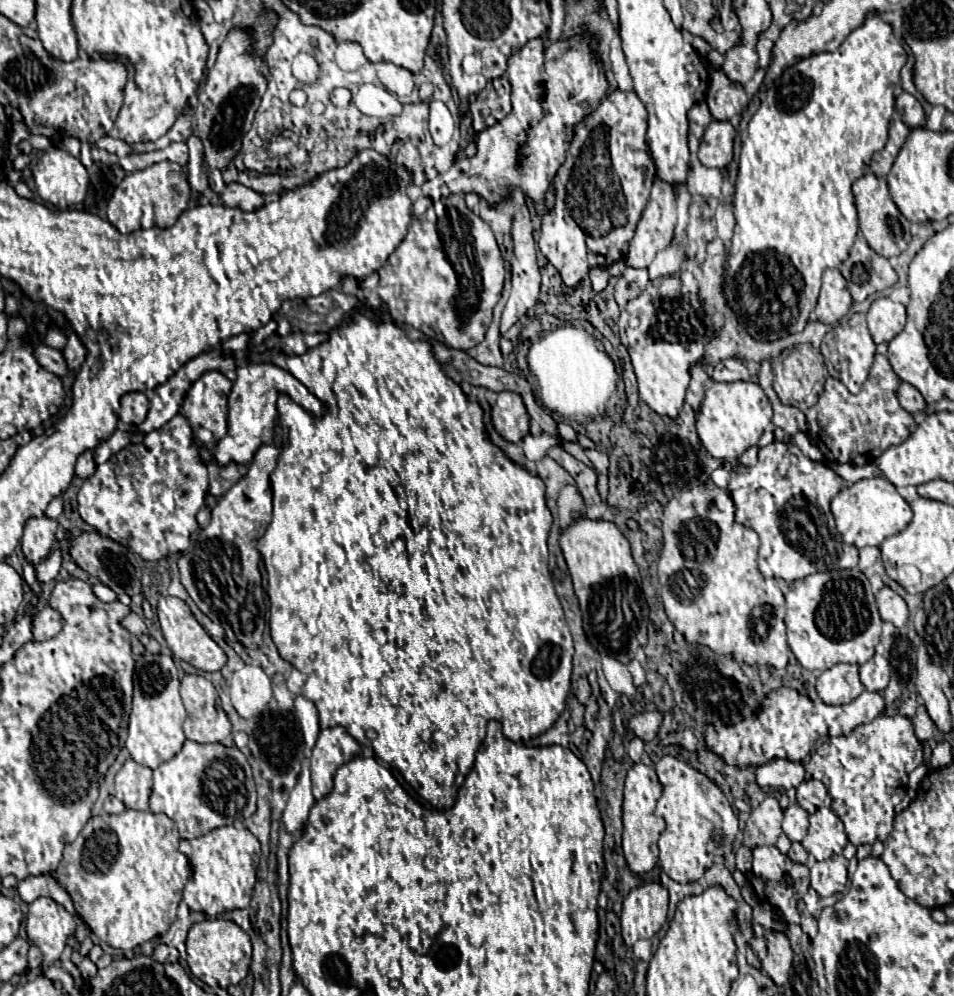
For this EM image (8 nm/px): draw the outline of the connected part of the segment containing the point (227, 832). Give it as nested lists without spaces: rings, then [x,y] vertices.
[[[221,826],[205,836],[181,840],[179,850],[189,858],[189,864],[193,868],[193,878],[185,884],[182,894],[182,900],[189,906],[189,910],[216,917],[217,914],[249,906],[261,848],[259,840],[247,828]]]

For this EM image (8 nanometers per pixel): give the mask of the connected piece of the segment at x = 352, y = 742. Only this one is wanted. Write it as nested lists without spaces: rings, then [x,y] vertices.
[[[333,726],[319,732],[317,744],[311,752],[311,782],[313,782],[313,796],[319,800],[323,798],[333,786],[335,770],[361,754],[361,744],[343,728]]]

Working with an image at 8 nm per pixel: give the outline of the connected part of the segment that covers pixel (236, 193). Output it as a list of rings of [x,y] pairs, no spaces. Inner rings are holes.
[[[227,184],[225,192],[221,194],[221,200],[229,208],[241,208],[241,210],[255,210],[255,206],[263,204],[263,196],[255,194],[255,190],[239,184]]]

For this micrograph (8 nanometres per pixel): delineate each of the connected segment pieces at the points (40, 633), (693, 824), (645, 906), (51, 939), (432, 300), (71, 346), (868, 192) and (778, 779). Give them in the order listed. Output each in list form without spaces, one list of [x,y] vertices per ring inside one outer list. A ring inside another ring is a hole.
[[[45,606],[43,610],[39,610],[39,612],[33,616],[33,640],[35,640],[35,642],[49,640],[49,638],[53,638],[59,630],[61,630],[59,614],[55,614],[55,610],[51,610],[49,606]]]
[[[663,756],[655,764],[655,770],[659,782],[665,786],[657,804],[657,814],[667,822],[667,828],[659,838],[661,870],[679,884],[695,882],[703,878],[705,870],[709,870],[719,856],[725,858],[733,852],[733,842],[739,832],[737,816],[723,790],[687,762]]]
[[[645,882],[633,888],[623,900],[621,935],[627,946],[637,940],[653,938],[667,920],[669,893],[657,882]]]
[[[37,898],[27,912],[27,938],[43,952],[42,972],[59,960],[67,938],[75,934],[77,916],[51,898]]]
[[[453,196],[447,200],[443,214],[441,210],[437,210],[437,206],[433,206],[425,214],[411,220],[409,232],[401,246],[391,254],[391,258],[387,258],[379,275],[378,271],[374,272],[367,280],[359,283],[356,296],[360,302],[365,302],[365,305],[376,312],[387,304],[389,314],[397,322],[405,324],[407,320],[409,326],[421,330],[425,336],[441,342],[447,348],[469,350],[485,338],[485,332],[491,324],[493,306],[501,298],[503,276],[503,258],[497,248],[495,236],[491,234],[491,228],[465,206],[463,196]]]
[[[69,330],[69,342],[63,348],[63,356],[65,356],[71,372],[77,372],[87,358],[87,348],[83,346],[83,342],[79,340],[79,336],[73,330]]]
[[[871,170],[861,176],[859,180],[855,180],[853,184],[853,196],[855,196],[855,206],[859,212],[859,228],[863,232],[863,236],[867,238],[867,244],[877,252],[883,254],[885,258],[897,256],[901,254],[909,240],[911,240],[911,232],[909,232],[909,220],[897,210],[895,202],[889,196],[888,185],[883,178],[877,178]]]
[[[769,760],[757,768],[757,782],[761,788],[797,788],[805,780],[805,768],[799,762],[791,760]]]

